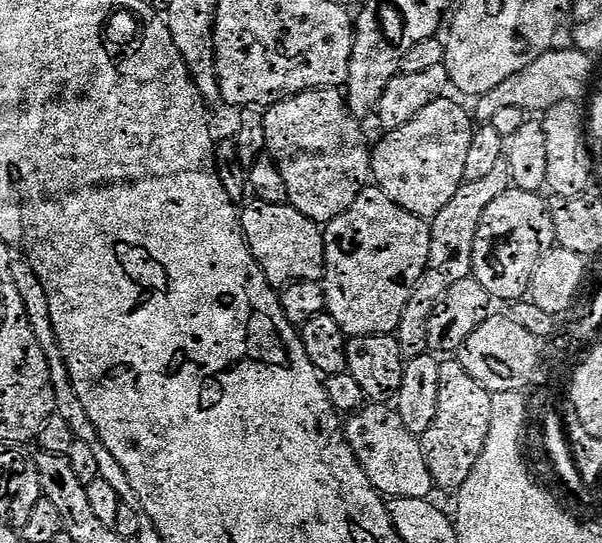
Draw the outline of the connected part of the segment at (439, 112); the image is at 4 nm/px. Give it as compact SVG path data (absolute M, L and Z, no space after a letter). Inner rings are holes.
M449 99L436 100L425 110L414 116L412 121L405 126L398 127L383 134L380 142L375 142L372 149L372 172L375 184L398 207L410 211L414 215L425 219L436 217L458 195L466 185L466 154L470 152L470 143L474 132L474 121L468 113L456 101Z

